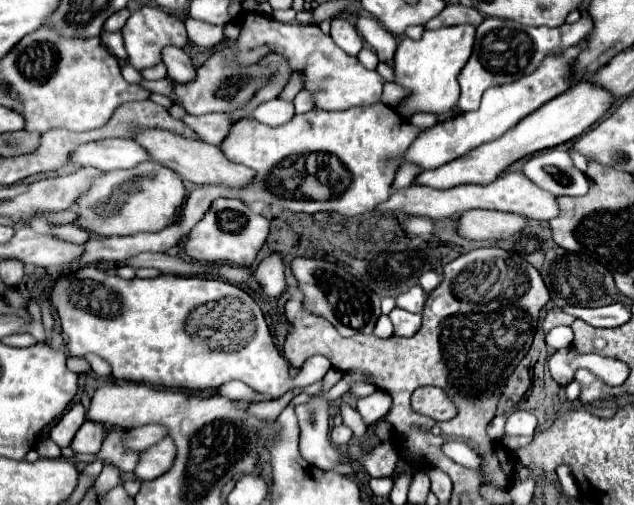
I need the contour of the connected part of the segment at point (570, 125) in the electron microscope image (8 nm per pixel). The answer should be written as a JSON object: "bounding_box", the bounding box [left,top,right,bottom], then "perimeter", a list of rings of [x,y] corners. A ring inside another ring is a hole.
{"bounding_box":[414,82,612,188],"perimeter":[[[578,82],[572,86],[572,90],[566,90],[566,94],[558,94],[556,98],[552,98],[552,102],[546,102],[544,106],[540,106],[526,118],[522,118],[516,126],[512,126],[512,130],[504,132],[500,138],[486,142],[486,144],[478,146],[476,150],[470,150],[468,154],[456,158],[456,162],[448,162],[448,166],[440,166],[440,170],[420,172],[414,182],[426,184],[426,186],[436,186],[436,188],[460,186],[460,184],[468,184],[468,182],[488,184],[494,178],[498,178],[498,174],[502,174],[516,160],[526,158],[534,152],[542,152],[546,148],[554,148],[572,138],[578,138],[596,120],[600,120],[610,106],[612,106],[612,98],[600,86],[592,86],[588,82]]]}

